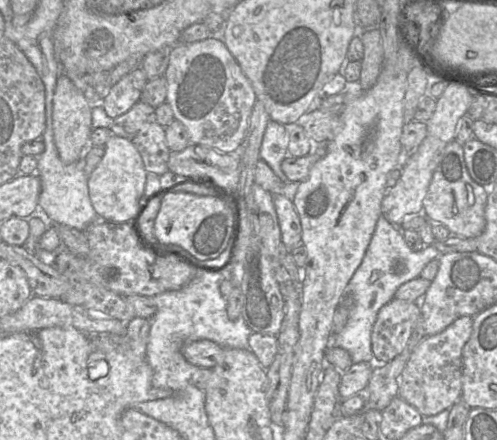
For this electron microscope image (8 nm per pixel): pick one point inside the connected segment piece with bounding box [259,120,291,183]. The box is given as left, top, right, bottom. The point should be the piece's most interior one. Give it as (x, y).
(273, 150)

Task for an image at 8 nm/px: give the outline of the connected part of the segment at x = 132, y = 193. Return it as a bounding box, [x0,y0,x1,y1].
[88,134,147,223]

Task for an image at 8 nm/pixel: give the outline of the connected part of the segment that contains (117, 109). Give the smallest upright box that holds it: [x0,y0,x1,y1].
[101,67,148,119]

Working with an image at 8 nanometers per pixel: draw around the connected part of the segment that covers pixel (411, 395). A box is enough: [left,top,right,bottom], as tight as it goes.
[398,316,473,416]

